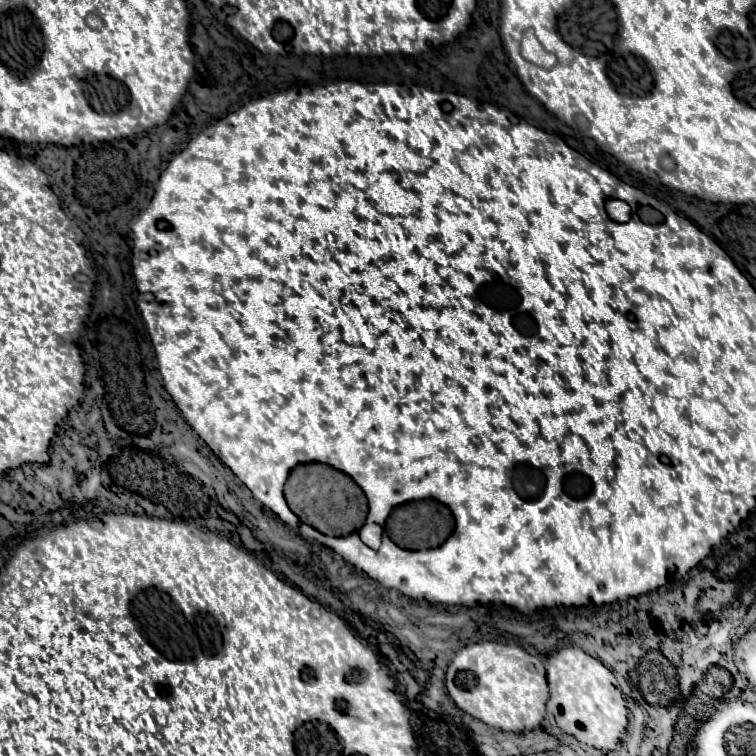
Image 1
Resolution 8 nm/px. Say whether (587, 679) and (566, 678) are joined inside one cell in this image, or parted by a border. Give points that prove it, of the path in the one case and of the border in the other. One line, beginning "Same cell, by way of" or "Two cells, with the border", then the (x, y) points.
Same cell, by way of (577, 677)

